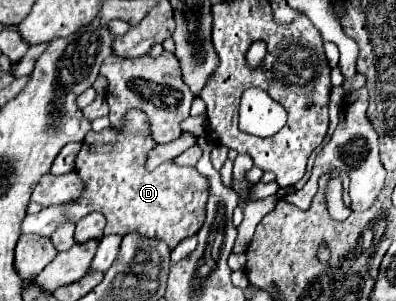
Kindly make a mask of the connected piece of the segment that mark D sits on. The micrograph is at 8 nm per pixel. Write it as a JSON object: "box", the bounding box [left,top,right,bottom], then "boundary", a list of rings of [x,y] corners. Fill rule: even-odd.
{"box":[22,110,208,248],"boundary":[[[128,110],[124,114],[122,126],[120,128],[106,128],[98,136],[96,140],[92,140],[94,132],[88,132],[88,136],[84,138],[82,150],[76,156],[76,172],[80,176],[80,180],[84,182],[84,190],[82,194],[68,202],[68,204],[58,204],[58,206],[48,206],[42,208],[38,214],[34,216],[26,216],[22,222],[22,232],[30,232],[30,234],[40,234],[40,236],[50,236],[58,226],[60,220],[64,220],[64,216],[68,216],[68,220],[78,222],[82,216],[86,216],[88,212],[102,212],[106,216],[106,228],[104,234],[130,234],[136,232],[144,238],[152,238],[152,240],[164,240],[168,244],[168,248],[176,248],[184,238],[190,238],[194,234],[198,234],[198,228],[204,224],[206,220],[206,202],[208,202],[208,178],[202,176],[194,166],[178,166],[174,160],[162,162],[158,168],[148,170],[146,160],[148,160],[148,152],[156,146],[156,142],[152,140],[152,136],[148,136],[148,122],[144,120],[144,112],[140,110]]]}

